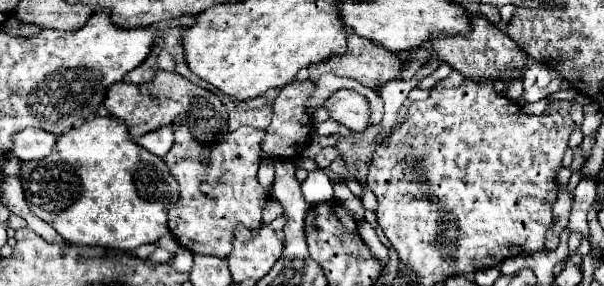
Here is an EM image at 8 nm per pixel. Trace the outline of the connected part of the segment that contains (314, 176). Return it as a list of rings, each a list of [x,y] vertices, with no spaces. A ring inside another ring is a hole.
[[[311,170],[307,174],[307,178],[301,182],[301,192],[303,192],[303,198],[307,200],[307,204],[327,202],[327,200],[335,198],[333,184],[325,170]]]

